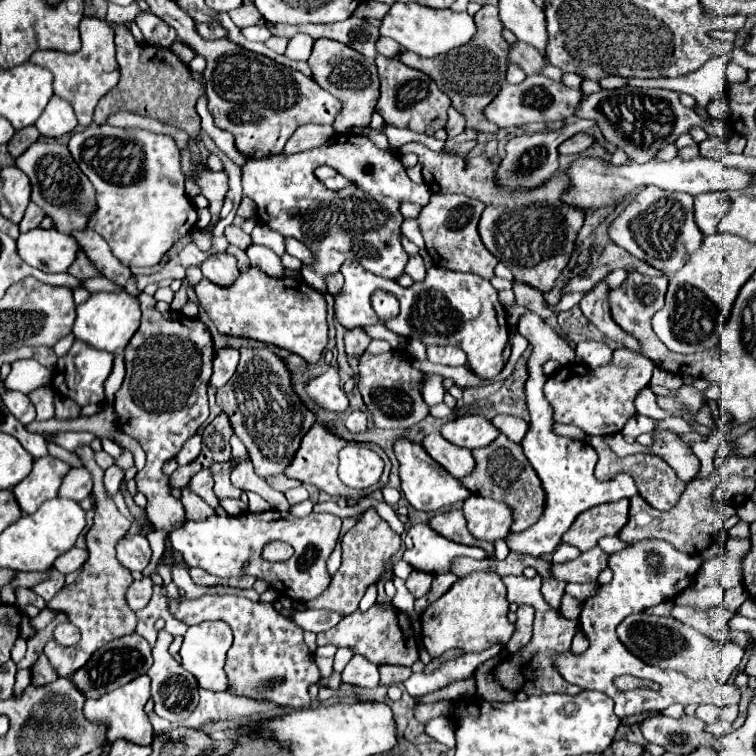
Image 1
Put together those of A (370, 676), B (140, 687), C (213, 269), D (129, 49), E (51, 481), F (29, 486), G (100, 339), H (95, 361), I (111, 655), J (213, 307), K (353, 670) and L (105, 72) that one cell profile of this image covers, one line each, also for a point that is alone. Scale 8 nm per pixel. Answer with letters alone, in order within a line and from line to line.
A K
B
C
D
E F
G
H
I
J
L

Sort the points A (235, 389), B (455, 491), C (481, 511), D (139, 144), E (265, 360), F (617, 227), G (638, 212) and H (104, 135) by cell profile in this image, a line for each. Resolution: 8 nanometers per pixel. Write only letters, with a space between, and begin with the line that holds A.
A E
B
C
D H
F G

